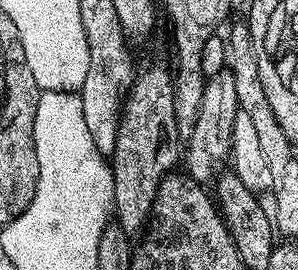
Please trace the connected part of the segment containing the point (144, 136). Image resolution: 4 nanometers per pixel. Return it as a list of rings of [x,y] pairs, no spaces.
[[[163,67],[140,70],[123,100],[117,145],[109,156],[115,198],[113,215],[124,235],[139,237],[144,234],[157,189],[163,178],[176,170],[175,162],[178,159],[180,162],[181,140],[175,116],[172,72]]]

